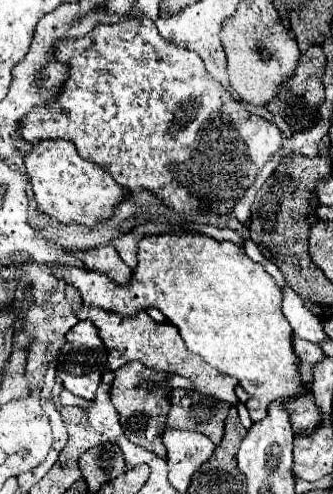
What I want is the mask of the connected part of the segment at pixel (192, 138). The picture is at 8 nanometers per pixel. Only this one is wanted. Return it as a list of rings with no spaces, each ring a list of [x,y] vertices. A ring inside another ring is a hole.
[[[127,17],[119,23],[111,23],[111,25],[95,25],[95,29],[91,33],[87,33],[81,39],[59,39],[55,43],[55,59],[63,65],[69,67],[69,77],[67,83],[63,83],[61,93],[53,99],[53,101],[45,101],[39,107],[33,107],[19,123],[19,133],[25,141],[29,143],[37,143],[39,139],[69,139],[77,145],[77,151],[85,157],[91,159],[95,163],[99,163],[101,167],[105,167],[109,171],[109,175],[115,179],[115,183],[127,187],[129,191],[141,187],[141,189],[149,189],[155,191],[155,195],[159,199],[165,201],[165,205],[169,205],[171,209],[179,211],[179,213],[197,213],[201,207],[207,207],[209,211],[213,211],[217,217],[223,217],[227,211],[233,209],[233,205],[237,203],[237,199],[243,195],[243,191],[253,183],[255,175],[259,173],[259,169],[271,159],[271,155],[275,151],[281,149],[281,133],[277,129],[275,123],[249,113],[239,101],[235,101],[217,79],[213,79],[203,65],[203,59],[187,49],[179,49],[177,45],[165,41],[159,33],[155,23],[147,17]]]

